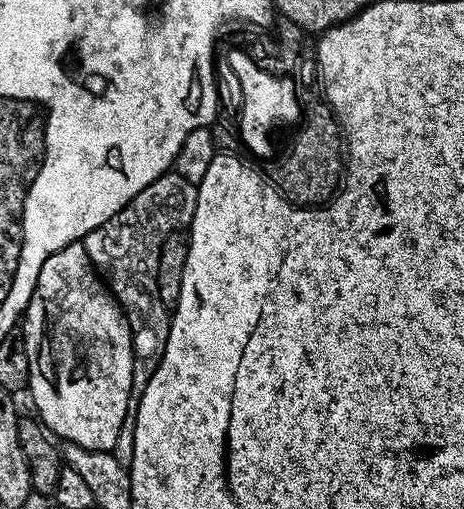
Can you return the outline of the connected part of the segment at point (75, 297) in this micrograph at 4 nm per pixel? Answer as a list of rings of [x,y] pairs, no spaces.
[[[82,241],[53,251],[42,262],[21,329],[28,345],[28,395],[34,398],[43,428],[89,451],[113,452],[124,413],[128,413],[133,337],[122,308],[95,270]]]

